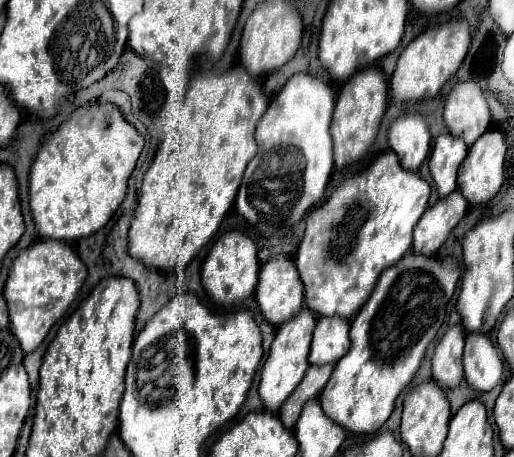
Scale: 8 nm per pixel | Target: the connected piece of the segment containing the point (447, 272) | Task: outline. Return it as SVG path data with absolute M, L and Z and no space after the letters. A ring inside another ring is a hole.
M406 254L398 264L384 270L376 288L350 324L352 346L342 356L320 394L326 416L354 434L372 434L388 420L396 396L412 382L428 344L444 324L446 304L450 302L460 278L454 258L434 258Z

